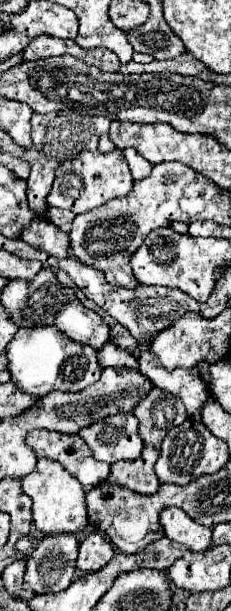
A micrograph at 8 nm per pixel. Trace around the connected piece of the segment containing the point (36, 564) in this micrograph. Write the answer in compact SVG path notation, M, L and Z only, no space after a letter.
M74 534L42 538L26 560L24 588L34 594L58 594L70 586L76 572L78 542Z

